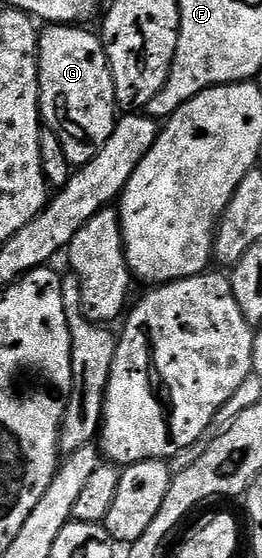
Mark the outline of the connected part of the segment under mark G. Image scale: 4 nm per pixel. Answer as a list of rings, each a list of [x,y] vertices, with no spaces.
[[[46,24],[37,38],[37,78],[44,128],[59,139],[70,165],[80,167],[111,139],[119,106],[105,44],[92,28]]]

